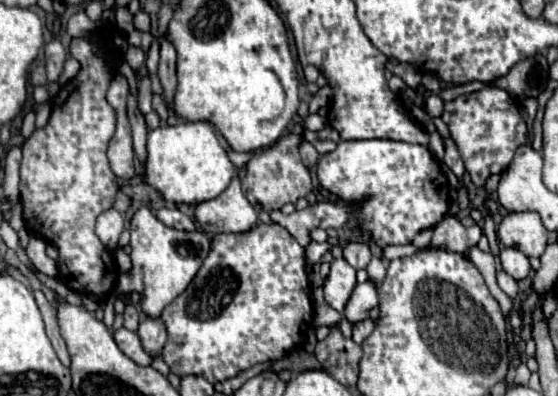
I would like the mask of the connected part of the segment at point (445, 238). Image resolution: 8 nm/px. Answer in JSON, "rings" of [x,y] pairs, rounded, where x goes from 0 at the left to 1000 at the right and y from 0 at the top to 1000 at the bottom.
{"rings":[[[799,548],[781,568],[774,624],[799,629],[806,639],[835,639],[846,619],[853,619],[864,598],[864,578],[857,568],[832,573],[817,548]]]}

